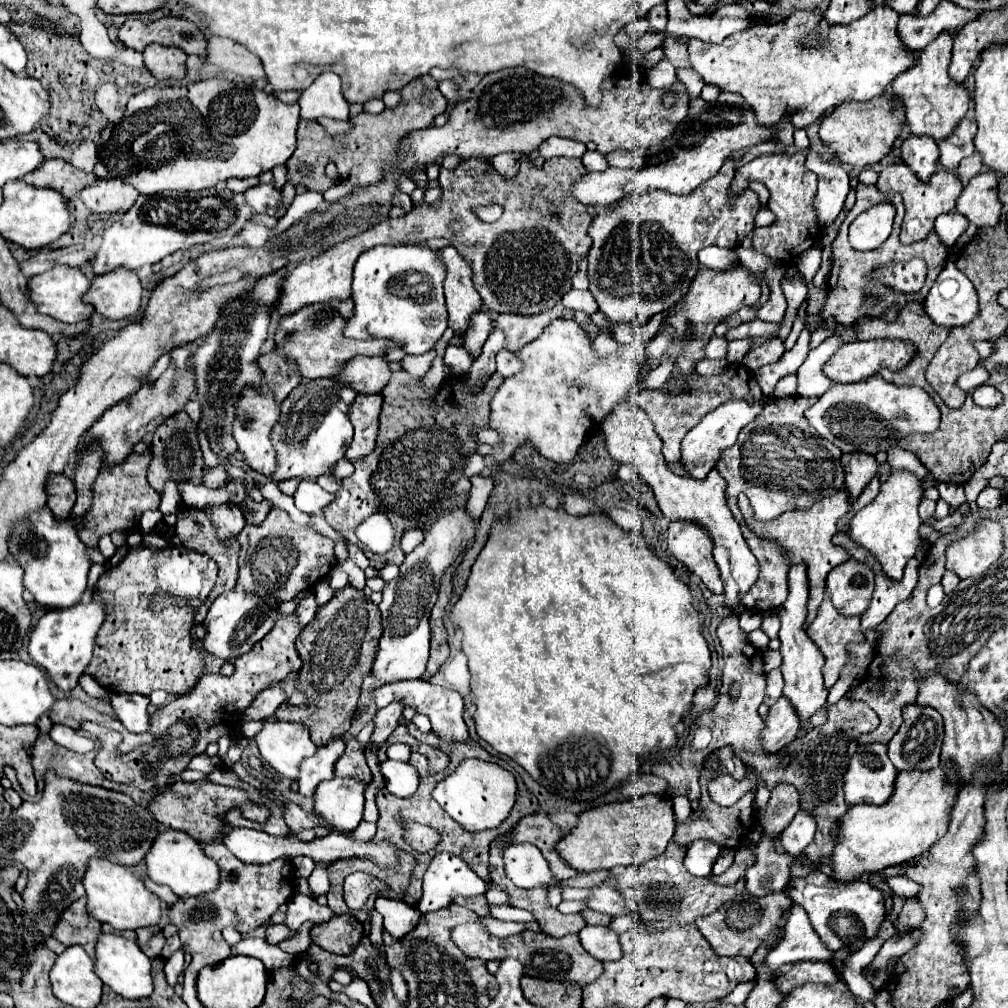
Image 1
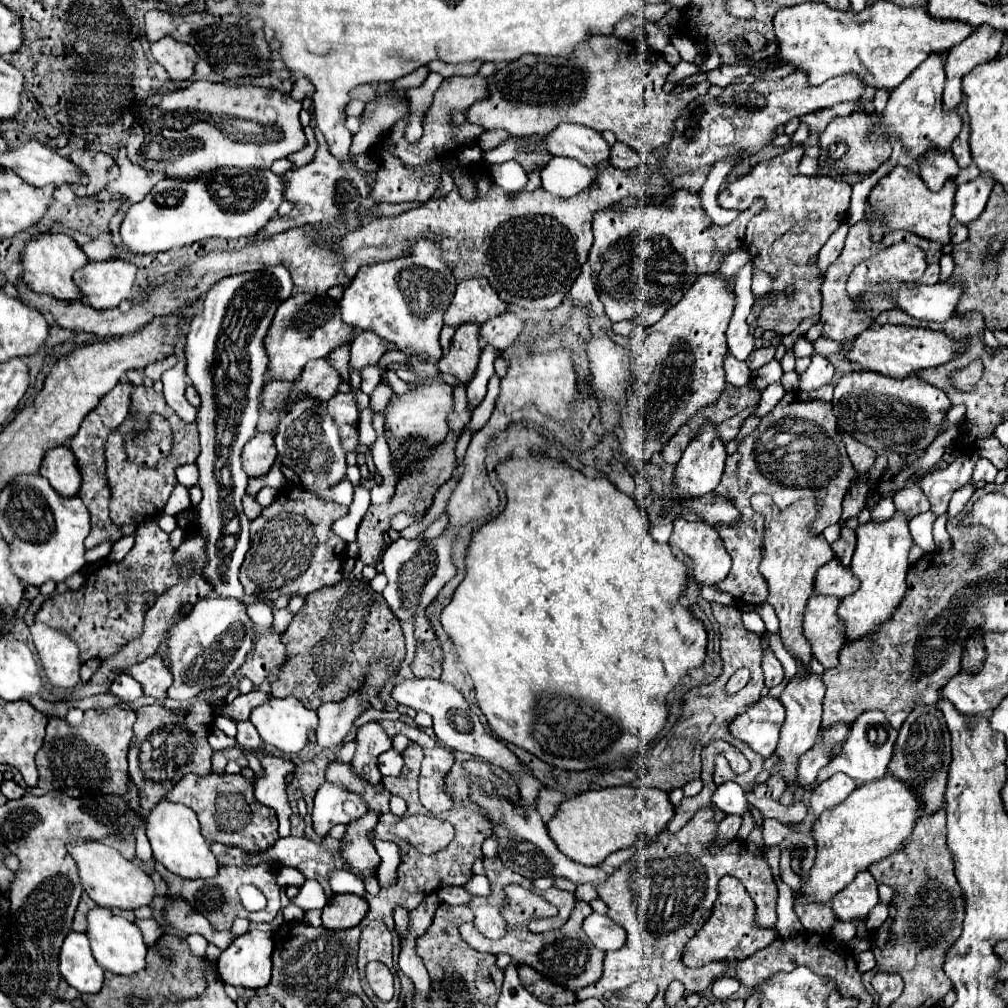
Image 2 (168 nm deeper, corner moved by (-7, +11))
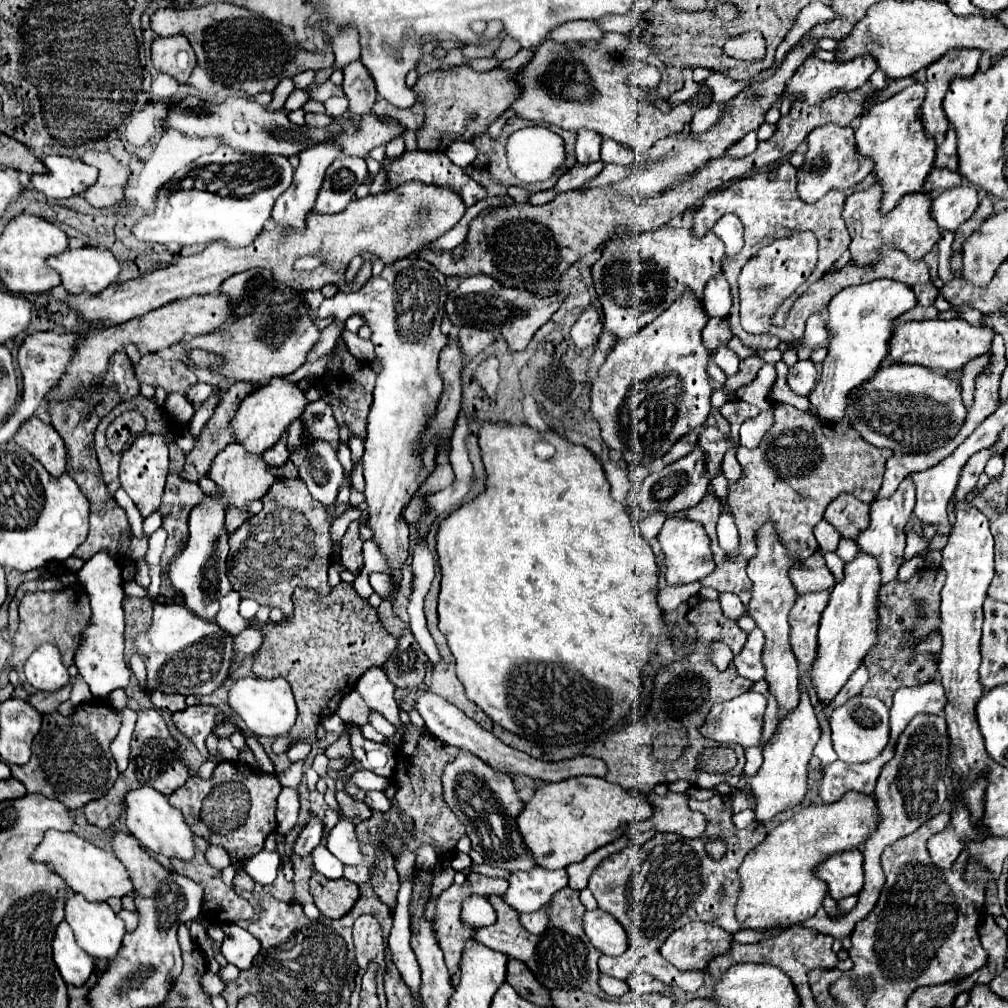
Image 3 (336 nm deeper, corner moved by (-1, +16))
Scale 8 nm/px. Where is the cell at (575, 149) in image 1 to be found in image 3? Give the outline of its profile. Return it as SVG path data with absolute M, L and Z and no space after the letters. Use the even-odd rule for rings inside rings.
M579 130L577 132L577 146L575 146L575 156L579 164L589 164L599 160L599 148L601 148L601 134L593 130Z

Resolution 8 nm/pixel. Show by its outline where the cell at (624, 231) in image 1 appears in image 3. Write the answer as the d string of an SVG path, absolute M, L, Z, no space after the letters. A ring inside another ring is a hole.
M657 228L639 236L609 240L603 256L593 264L593 282L603 306L603 330L617 340L625 340L657 318L683 292L695 292L703 298L709 278L721 272L725 244L713 234L695 238L685 228Z

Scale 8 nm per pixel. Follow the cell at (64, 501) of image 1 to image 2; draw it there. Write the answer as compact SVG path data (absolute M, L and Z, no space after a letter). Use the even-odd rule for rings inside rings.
M55 447L55 449L47 451L43 465L41 465L41 475L63 497L77 495L77 491L79 491L81 473L77 467L77 459L65 447Z

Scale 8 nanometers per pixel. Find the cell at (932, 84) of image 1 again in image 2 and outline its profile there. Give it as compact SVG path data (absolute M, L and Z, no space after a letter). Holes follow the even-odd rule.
M935 53L935 57L927 57L927 61L923 61L923 65L919 65L919 69L915 69L915 73L911 73L911 77L903 81L903 85L895 87L883 111L883 123L875 125L875 137L897 135L915 161L921 159L921 155L929 149L929 145L935 145L939 149L949 149L953 139L959 135L963 123L959 109L951 111L943 109L945 57L947 53L943 53L943 57L939 57L939 53Z

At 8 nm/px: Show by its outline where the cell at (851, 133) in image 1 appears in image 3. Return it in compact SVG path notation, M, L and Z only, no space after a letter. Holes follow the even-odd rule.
M825 124L815 128L807 136L807 154L803 166L797 170L797 192L803 202L815 202L829 190L851 190L873 170L869 158L859 156L855 150L855 132L853 128L841 128L837 124Z

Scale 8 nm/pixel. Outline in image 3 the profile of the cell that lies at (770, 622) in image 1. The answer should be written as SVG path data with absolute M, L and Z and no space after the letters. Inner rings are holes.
M755 628L747 634L745 648L733 658L739 676L743 676L751 682L759 682L765 676L765 668L761 664L763 644L765 644L765 638L763 638L763 632L759 628Z

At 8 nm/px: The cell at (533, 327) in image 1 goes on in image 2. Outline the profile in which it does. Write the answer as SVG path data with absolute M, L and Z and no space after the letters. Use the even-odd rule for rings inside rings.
M507 309L505 313L481 325L481 337L485 337L495 349L505 351L519 337L523 327L525 327L525 321L519 319L511 309Z

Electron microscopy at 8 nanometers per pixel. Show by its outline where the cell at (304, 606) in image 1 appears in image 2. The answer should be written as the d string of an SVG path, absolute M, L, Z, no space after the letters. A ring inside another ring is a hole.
M283 607L283 609L273 609L273 617L275 617L275 621L273 621L275 631L283 633L283 631L287 629L287 625L293 621L293 617L295 617L295 615L293 615L287 607Z

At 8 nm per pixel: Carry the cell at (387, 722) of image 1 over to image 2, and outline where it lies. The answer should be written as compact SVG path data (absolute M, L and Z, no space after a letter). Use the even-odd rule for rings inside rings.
M375 721L365 723L357 731L357 751L351 763L363 779L371 781L373 785L379 785L381 773L377 769L377 757L389 749L391 749L391 739L385 735L383 727Z

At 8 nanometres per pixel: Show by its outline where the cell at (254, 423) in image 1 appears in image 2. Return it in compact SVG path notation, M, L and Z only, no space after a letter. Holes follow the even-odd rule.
M259 431L243 447L243 469L247 471L249 477L265 475L271 469L275 457L277 457L277 449L275 449L273 435Z

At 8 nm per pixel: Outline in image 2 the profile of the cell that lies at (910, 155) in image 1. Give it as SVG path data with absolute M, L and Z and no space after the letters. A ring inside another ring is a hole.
M949 149L943 153L927 153L927 157L919 161L919 169L919 175L931 191L937 191L947 179L955 179L959 173L959 165Z

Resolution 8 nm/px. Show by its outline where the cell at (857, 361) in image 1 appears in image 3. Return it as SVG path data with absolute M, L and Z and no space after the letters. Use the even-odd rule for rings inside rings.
M925 320L925 322L905 322L895 328L891 338L891 360L905 364L921 364L937 372L951 372L963 368L969 360L983 356L991 350L993 328L971 326L965 320Z

